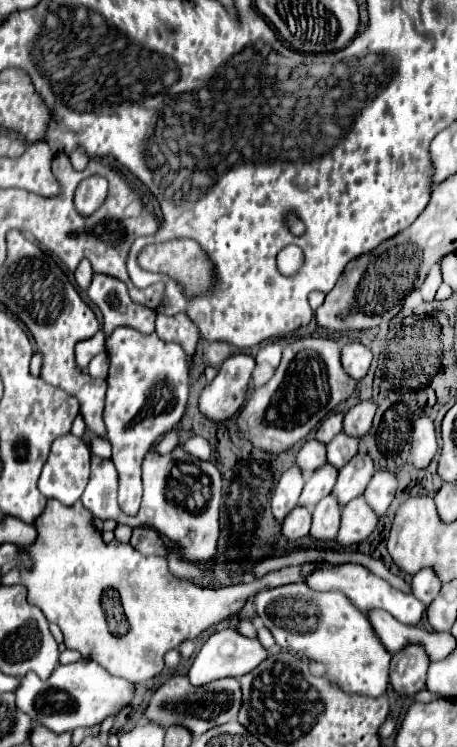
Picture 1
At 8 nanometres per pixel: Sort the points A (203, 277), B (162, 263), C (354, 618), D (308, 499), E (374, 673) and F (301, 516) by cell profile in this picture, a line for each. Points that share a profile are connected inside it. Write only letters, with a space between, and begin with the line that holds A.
A B
C E
D
F

